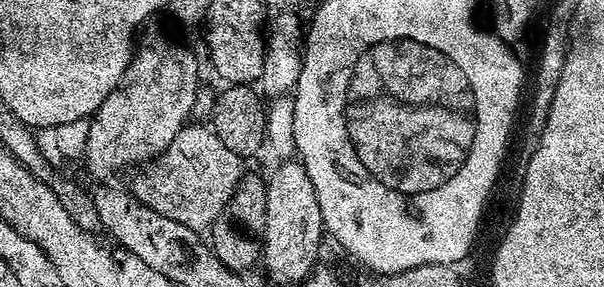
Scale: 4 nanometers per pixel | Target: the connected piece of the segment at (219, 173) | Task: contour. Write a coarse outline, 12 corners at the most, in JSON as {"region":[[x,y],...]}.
{"region":[[208,124],[176,133],[134,194],[205,231],[243,158]]}

